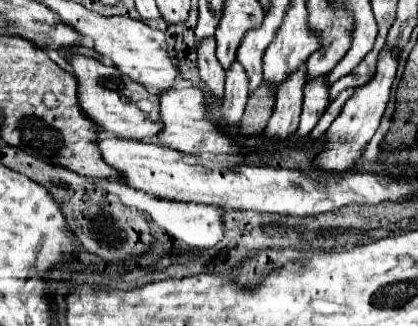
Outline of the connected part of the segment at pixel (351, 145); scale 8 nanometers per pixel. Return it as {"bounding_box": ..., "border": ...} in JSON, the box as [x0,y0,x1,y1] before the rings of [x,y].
{"bounding_box":[314,46,400,172],"border":[[[384,46],[380,50],[378,64],[376,64],[376,74],[370,78],[370,82],[356,88],[354,94],[348,98],[348,102],[344,104],[340,116],[328,128],[328,132],[326,132],[328,142],[324,144],[322,154],[314,160],[314,166],[322,168],[324,172],[344,172],[344,170],[350,170],[354,166],[354,162],[362,156],[368,140],[378,130],[380,118],[386,110],[386,104],[388,104],[388,98],[390,98],[390,86],[392,86],[394,76],[396,76],[398,54],[400,54],[400,50],[390,48],[390,46]]]}

